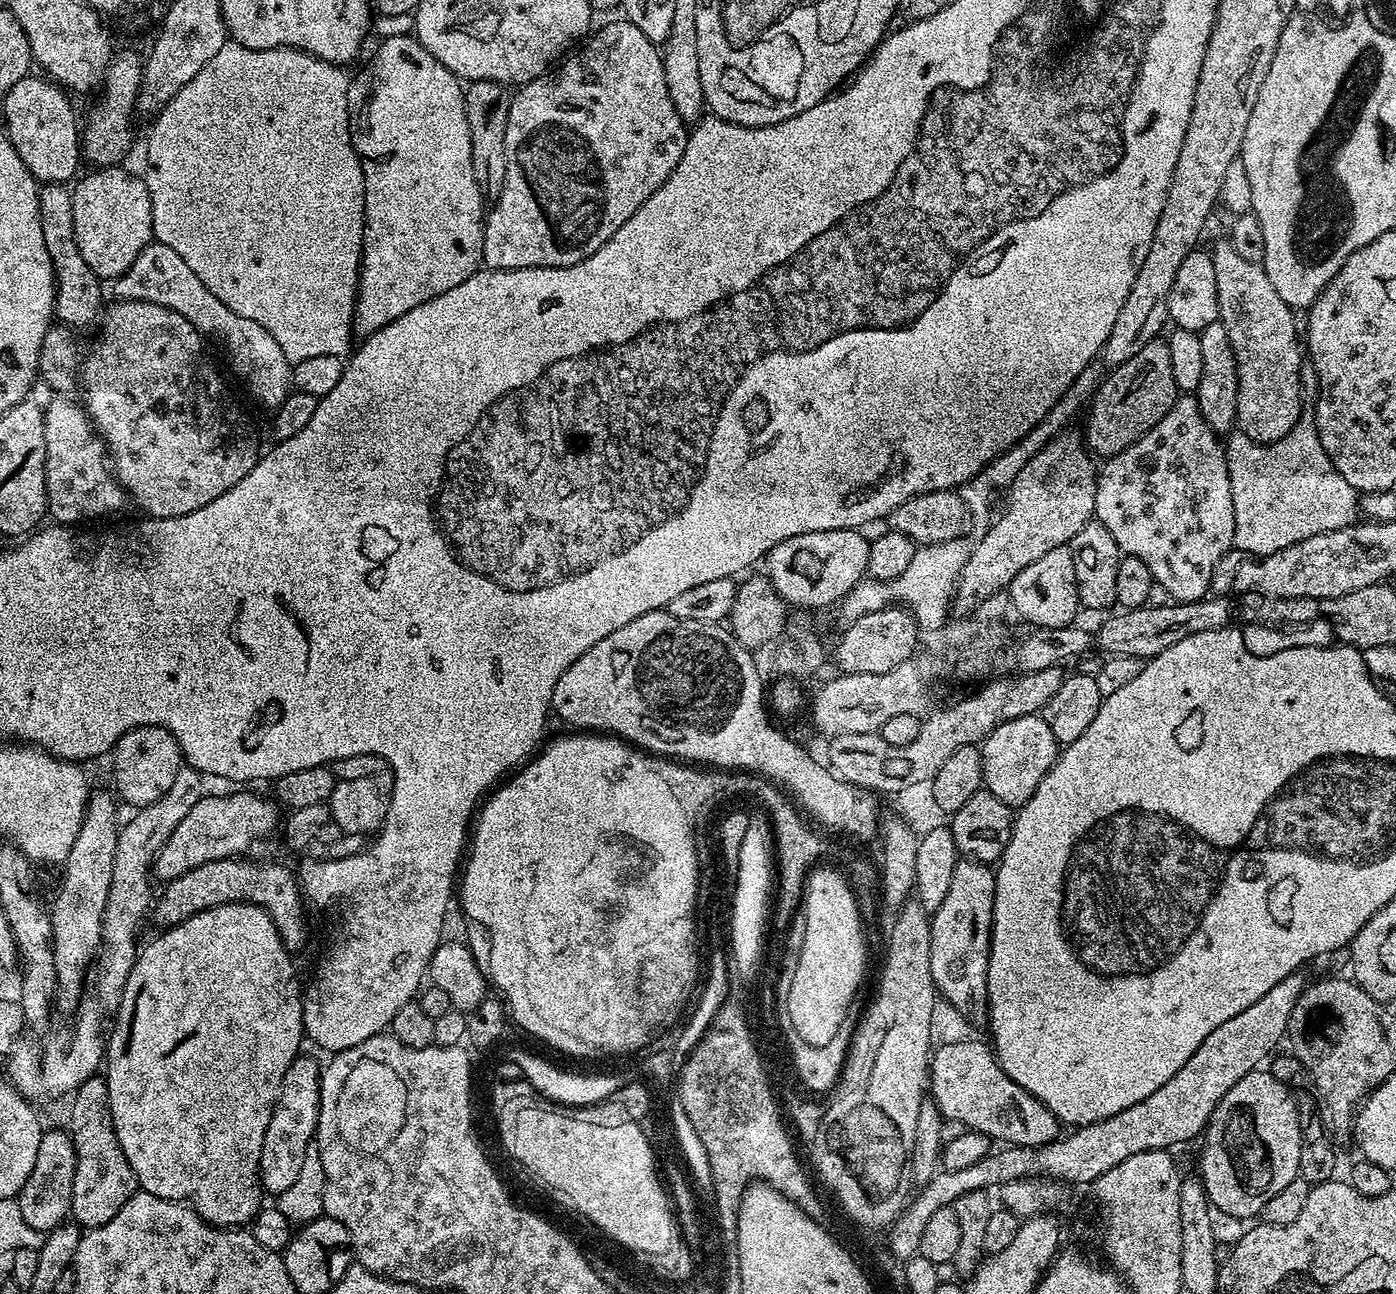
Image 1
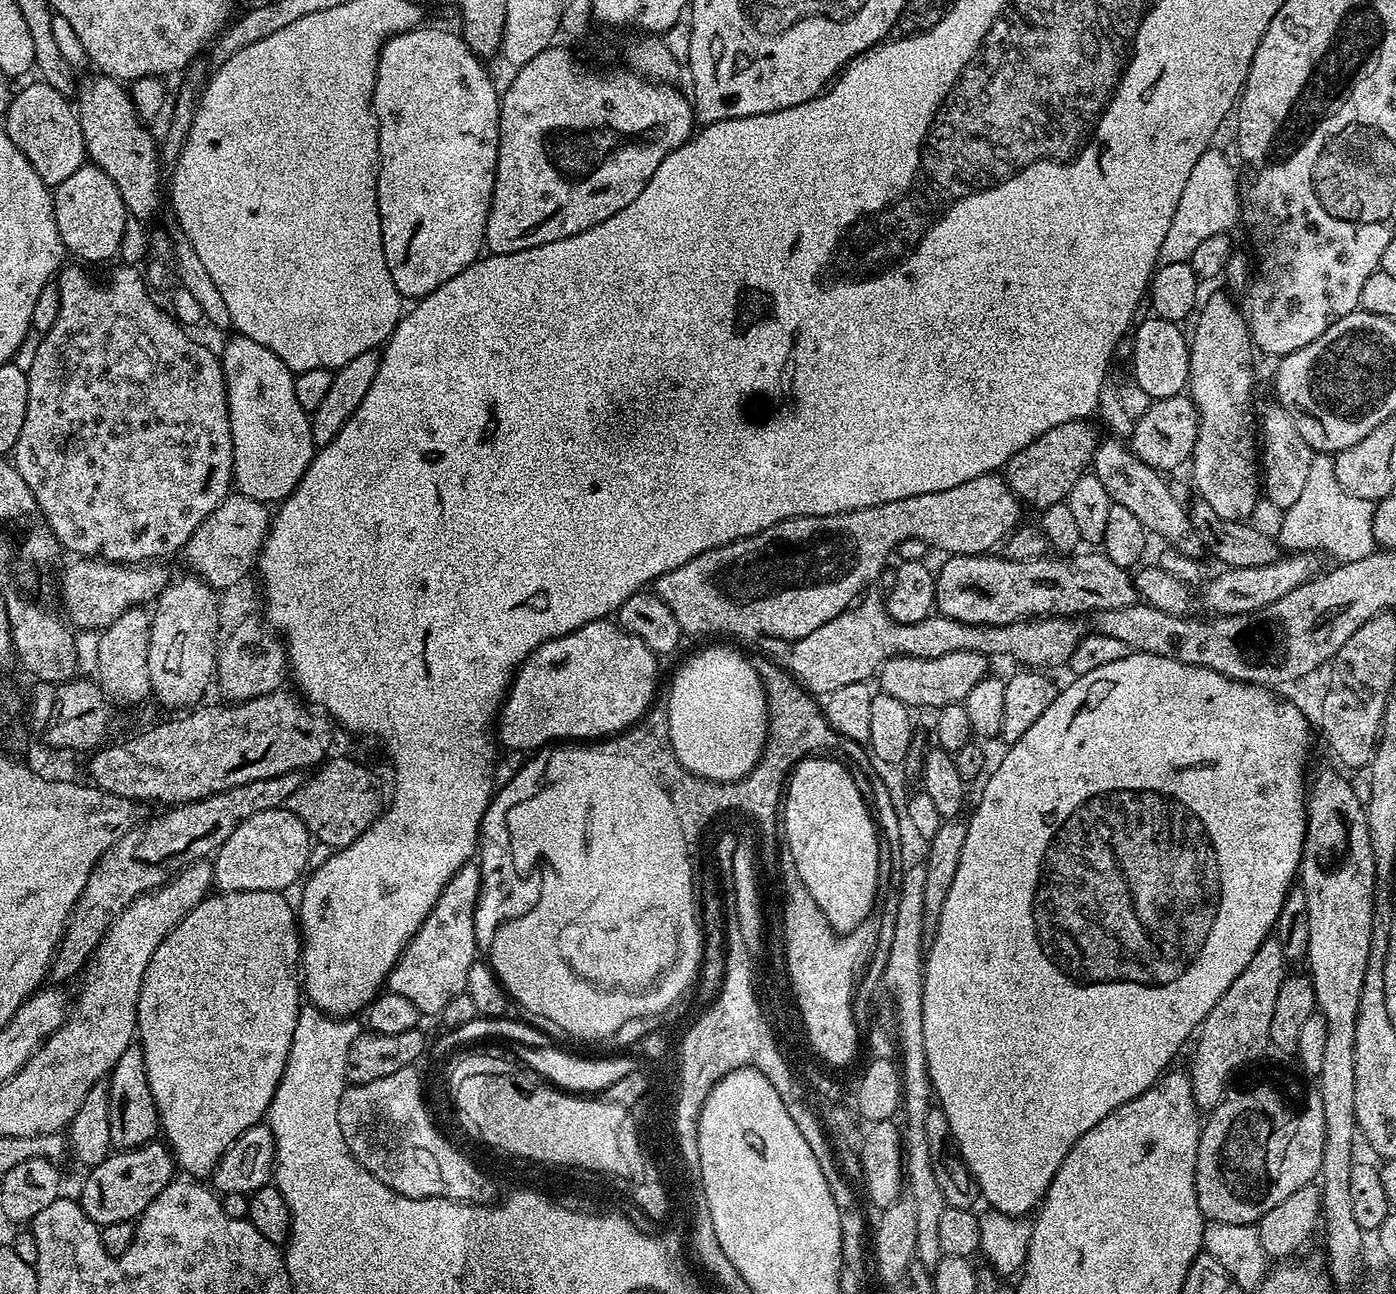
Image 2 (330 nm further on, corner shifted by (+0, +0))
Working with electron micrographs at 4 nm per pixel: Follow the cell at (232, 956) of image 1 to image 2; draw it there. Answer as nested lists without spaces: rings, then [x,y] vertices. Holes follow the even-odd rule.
[[[250,890],[249,892],[220,892],[209,894],[204,901],[190,910],[174,930],[154,950],[142,978],[142,990],[138,994],[138,1043],[146,1058],[146,1082],[150,1082],[150,1094],[154,1094],[154,1106],[160,1115],[160,1132],[177,1169],[192,1178],[211,1177],[217,1162],[226,1150],[250,1126],[261,1123],[268,1115],[274,1094],[280,1085],[282,1074],[288,1065],[290,1046],[294,1042],[294,1026],[302,1011],[302,976],[298,965],[302,960],[302,937],[298,927],[298,916],[288,905],[284,892]]]

